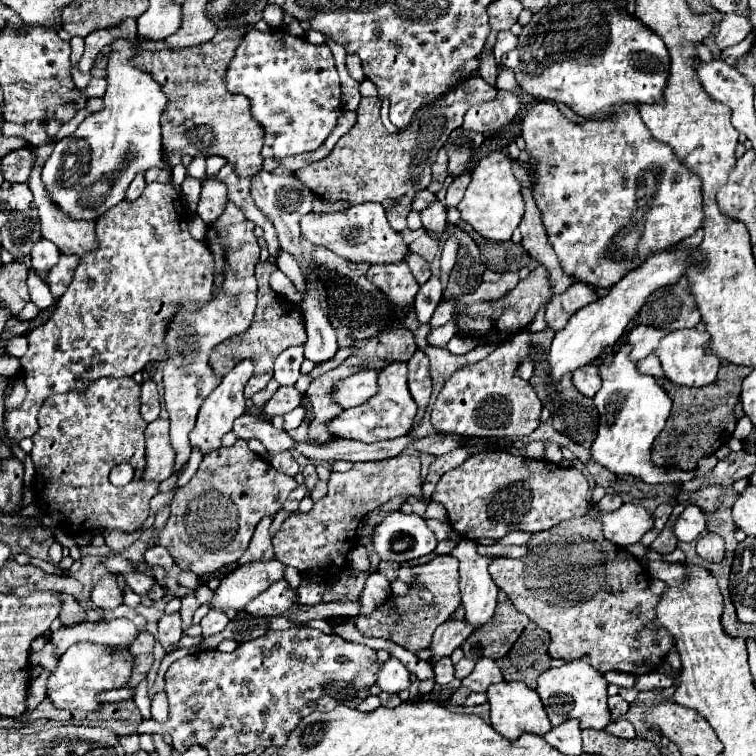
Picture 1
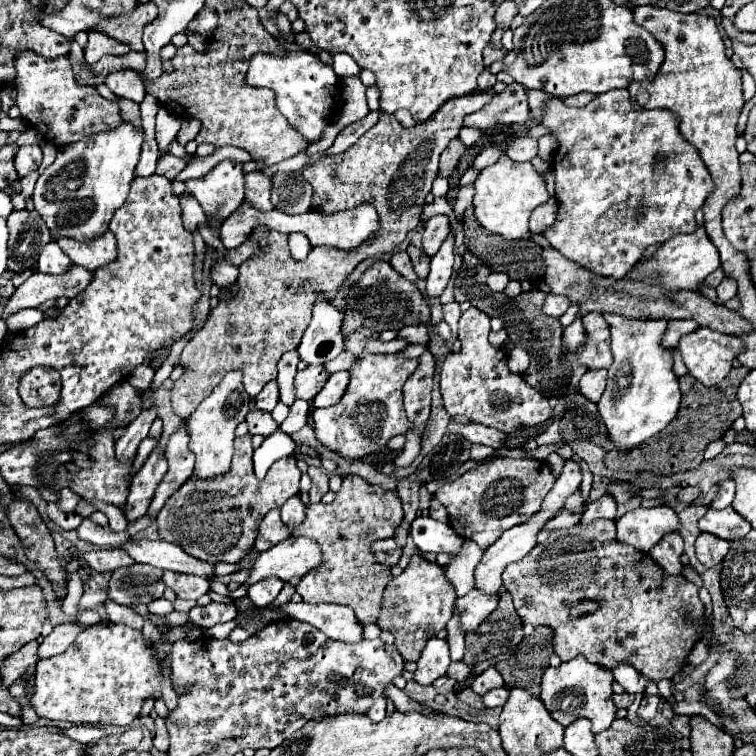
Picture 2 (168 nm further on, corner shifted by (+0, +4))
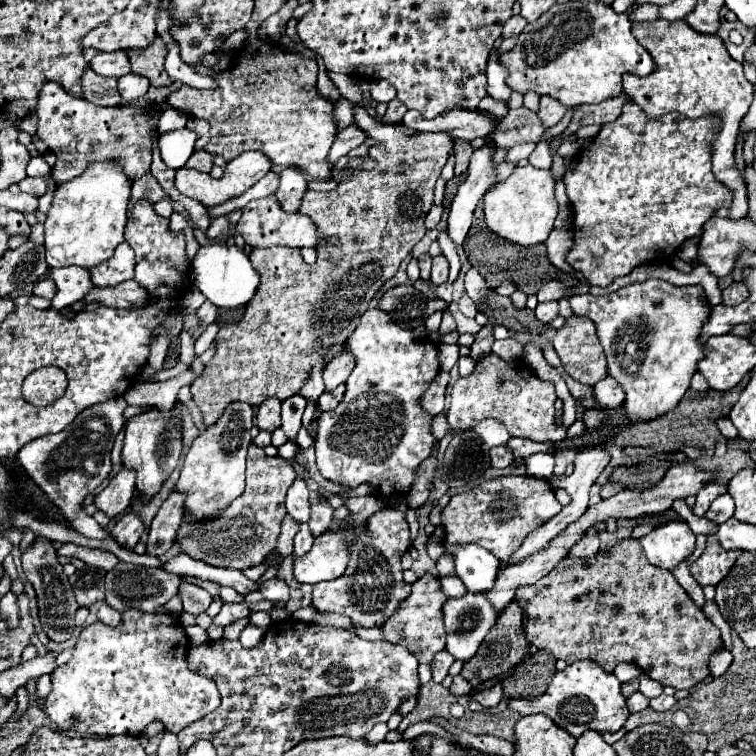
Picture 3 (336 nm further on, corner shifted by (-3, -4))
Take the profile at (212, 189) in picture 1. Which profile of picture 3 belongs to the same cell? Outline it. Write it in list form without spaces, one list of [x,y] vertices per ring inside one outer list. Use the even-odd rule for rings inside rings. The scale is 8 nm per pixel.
[[[246,151],[242,155],[238,155],[236,159],[232,159],[226,169],[224,169],[224,177],[220,179],[212,179],[208,173],[200,173],[200,171],[194,171],[194,169],[178,169],[176,171],[176,187],[182,195],[202,203],[204,207],[218,207],[234,197],[240,197],[244,191],[248,191],[258,179],[262,179],[268,171],[272,169],[270,165],[270,159],[264,157],[264,153],[258,153],[258,151]]]

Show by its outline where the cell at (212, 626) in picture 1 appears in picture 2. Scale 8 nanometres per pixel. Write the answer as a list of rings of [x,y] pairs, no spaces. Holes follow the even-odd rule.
[[[209,603],[207,607],[196,606],[188,612],[189,621],[199,627],[213,627],[217,623],[225,623],[237,617],[235,603]]]

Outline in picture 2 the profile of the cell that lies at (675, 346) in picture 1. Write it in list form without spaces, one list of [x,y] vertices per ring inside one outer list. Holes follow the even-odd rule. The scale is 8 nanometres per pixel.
[[[699,327],[681,339],[677,349],[689,369],[689,375],[711,387],[729,375],[733,359],[743,347],[743,339],[737,335],[725,335],[709,327]]]

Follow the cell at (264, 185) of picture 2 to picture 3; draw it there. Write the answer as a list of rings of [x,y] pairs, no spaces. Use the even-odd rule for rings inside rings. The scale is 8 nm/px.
[[[288,167],[284,171],[278,173],[278,189],[274,191],[274,197],[278,199],[280,207],[288,213],[294,213],[298,211],[300,207],[300,201],[302,201],[302,193],[306,191],[306,175],[294,167]]]

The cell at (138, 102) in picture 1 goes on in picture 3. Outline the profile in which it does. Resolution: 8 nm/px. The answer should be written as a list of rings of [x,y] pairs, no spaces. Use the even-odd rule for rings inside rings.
[[[118,161],[90,163],[78,177],[56,185],[52,205],[44,221],[46,263],[50,267],[80,265],[94,267],[106,261],[118,243],[124,241],[124,225],[130,203],[130,185],[122,165]]]

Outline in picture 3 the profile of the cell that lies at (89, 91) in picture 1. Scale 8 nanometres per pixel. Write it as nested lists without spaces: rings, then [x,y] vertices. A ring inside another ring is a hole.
[[[128,73],[118,79],[118,91],[120,91],[122,99],[126,99],[126,101],[144,97],[148,87],[150,87],[150,81],[146,81],[146,77],[140,77],[134,73]]]

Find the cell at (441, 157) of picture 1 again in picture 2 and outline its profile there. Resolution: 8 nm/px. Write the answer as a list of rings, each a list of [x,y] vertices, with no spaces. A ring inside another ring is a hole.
[[[455,137],[455,141],[451,141],[451,145],[441,153],[441,163],[439,163],[439,175],[441,177],[449,177],[457,165],[457,161],[461,159],[461,155],[465,153],[463,143]]]

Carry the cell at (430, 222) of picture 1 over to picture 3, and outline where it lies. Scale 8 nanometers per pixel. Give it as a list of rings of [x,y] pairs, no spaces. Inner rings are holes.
[[[436,255],[432,257],[432,277],[430,283],[432,285],[440,285],[448,279],[448,261],[444,255]]]

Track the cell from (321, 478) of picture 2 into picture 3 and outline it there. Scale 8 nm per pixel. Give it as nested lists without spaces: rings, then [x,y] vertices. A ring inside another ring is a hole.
[[[310,491],[310,507],[312,507],[312,513],[310,513],[310,529],[312,529],[312,535],[322,535],[330,521],[332,521],[332,507],[326,499],[320,499],[318,491]]]

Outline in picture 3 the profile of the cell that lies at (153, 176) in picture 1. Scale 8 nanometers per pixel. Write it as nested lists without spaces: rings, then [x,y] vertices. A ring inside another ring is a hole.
[[[196,151],[196,153],[192,153],[192,157],[184,165],[184,169],[196,169],[196,171],[208,173],[212,169],[212,155],[206,151]]]

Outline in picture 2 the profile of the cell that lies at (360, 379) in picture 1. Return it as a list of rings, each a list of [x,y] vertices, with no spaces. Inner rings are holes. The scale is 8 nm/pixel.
[[[337,371],[329,377],[329,381],[325,383],[325,387],[319,391],[319,395],[313,399],[313,405],[315,407],[327,407],[327,405],[335,405],[345,389],[347,389],[347,383],[349,383],[349,373],[347,371]]]

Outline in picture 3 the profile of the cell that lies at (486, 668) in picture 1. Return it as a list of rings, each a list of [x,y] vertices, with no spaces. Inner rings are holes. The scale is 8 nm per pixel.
[[[496,683],[496,685],[490,687],[490,689],[484,689],[484,691],[480,691],[480,693],[474,693],[472,699],[476,699],[476,701],[478,701],[480,705],[484,705],[484,707],[496,707],[496,705],[502,701],[502,685]]]

